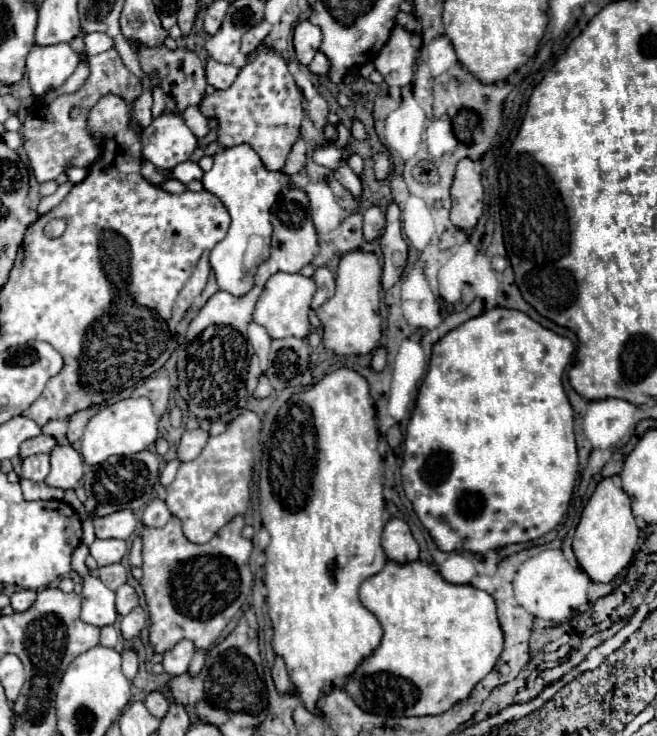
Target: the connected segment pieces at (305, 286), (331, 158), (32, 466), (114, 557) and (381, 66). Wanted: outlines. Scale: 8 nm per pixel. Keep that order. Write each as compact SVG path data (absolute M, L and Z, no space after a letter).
M276 272L268 280L268 284L266 284L258 304L256 304L254 322L264 326L268 330L270 338L288 338L288 336L306 338L310 334L308 312L310 312L310 302L312 302L314 292L316 292L316 284L312 278L306 278L302 274Z
M326 124L324 128L324 134L326 134L326 142L322 146L316 146L314 152L312 152L312 158L316 164L320 166L326 166L330 170L334 170L338 166L338 162L344 156L344 150L340 150L336 144L334 144L334 126L332 124Z
M34 454L22 460L22 470L20 470L20 478L28 478L34 482L44 482L44 478L50 472L50 464L48 464L48 454Z
M96 538L90 546L90 554L98 562L98 566L110 566L122 560L122 556L128 552L128 546L124 540L100 540Z
M394 26L384 50L374 60L376 70L384 76L388 86L406 86L412 82L416 62L416 48L412 44L412 34L402 26Z

